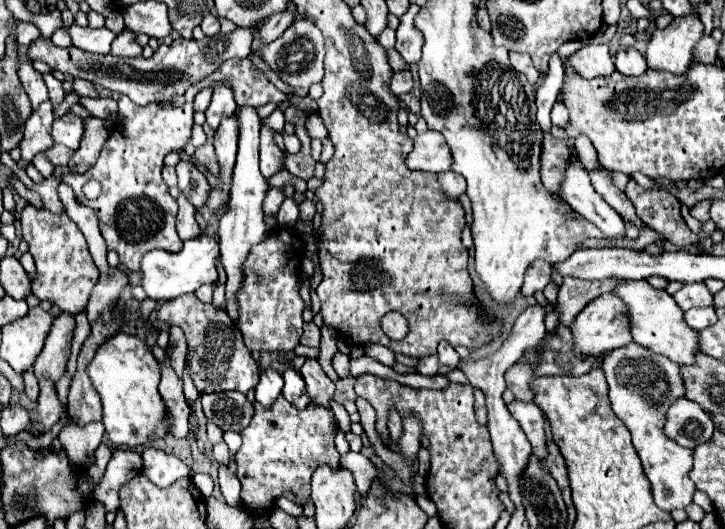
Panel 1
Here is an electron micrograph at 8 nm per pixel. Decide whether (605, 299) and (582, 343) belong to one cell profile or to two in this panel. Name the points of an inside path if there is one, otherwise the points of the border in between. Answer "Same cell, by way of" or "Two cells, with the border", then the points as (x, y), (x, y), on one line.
Same cell, by way of (593, 321)

